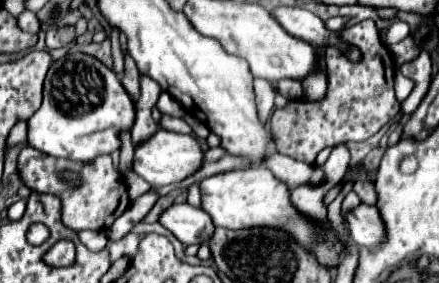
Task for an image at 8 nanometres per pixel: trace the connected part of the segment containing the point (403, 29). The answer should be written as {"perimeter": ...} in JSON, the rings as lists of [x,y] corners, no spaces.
{"perimeter":[[[395,21],[391,27],[389,27],[389,33],[387,33],[387,45],[393,45],[393,43],[399,43],[401,39],[405,39],[409,35],[409,23],[405,21]]]}

